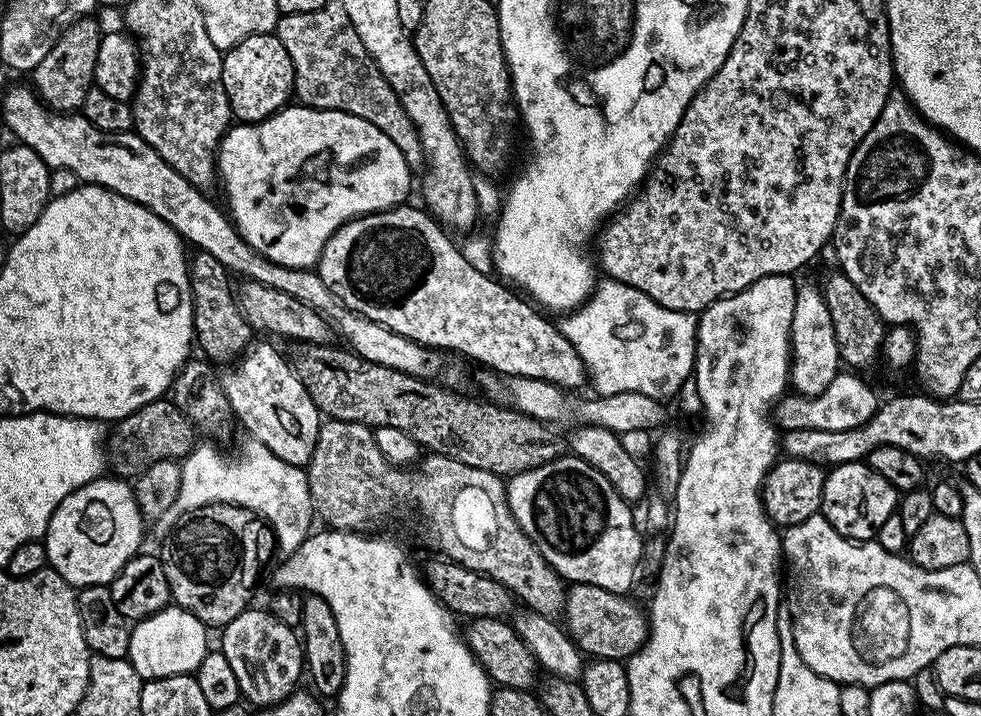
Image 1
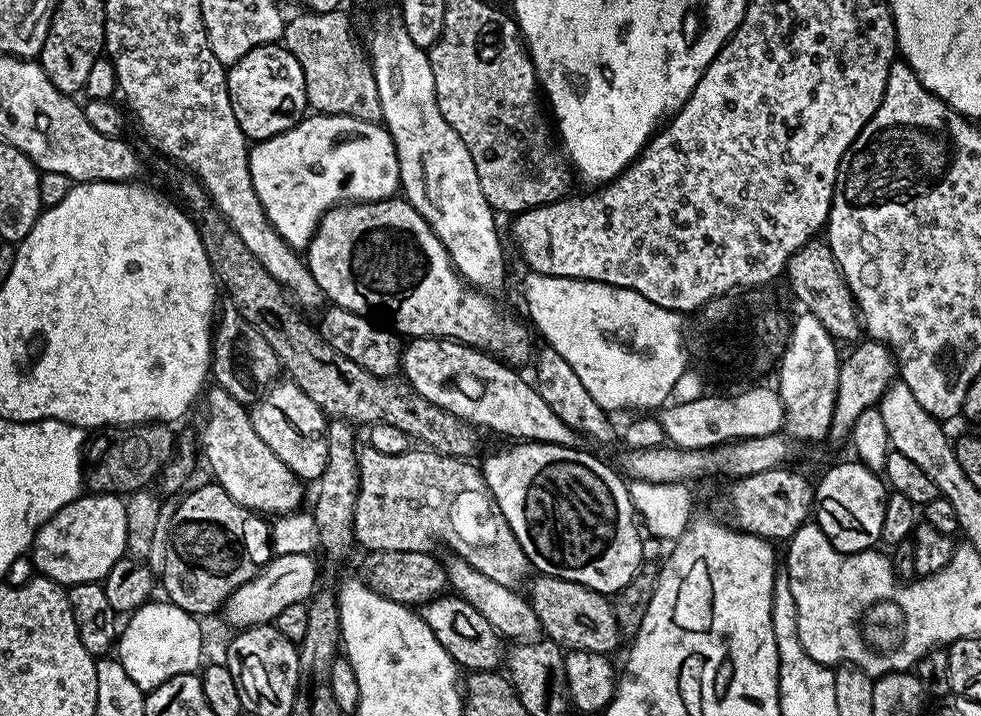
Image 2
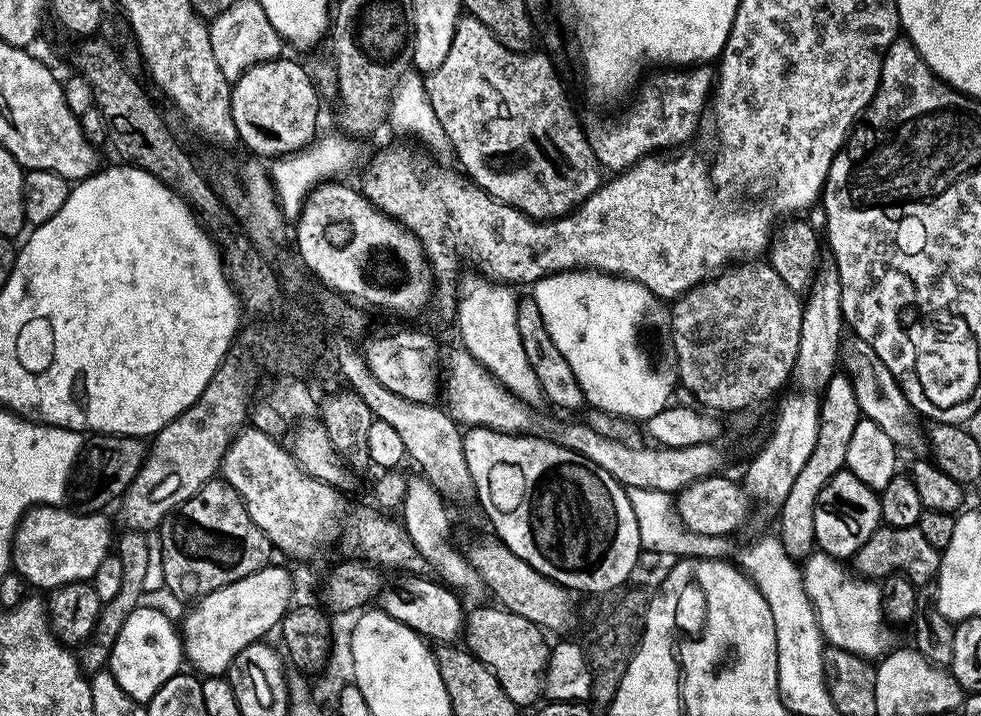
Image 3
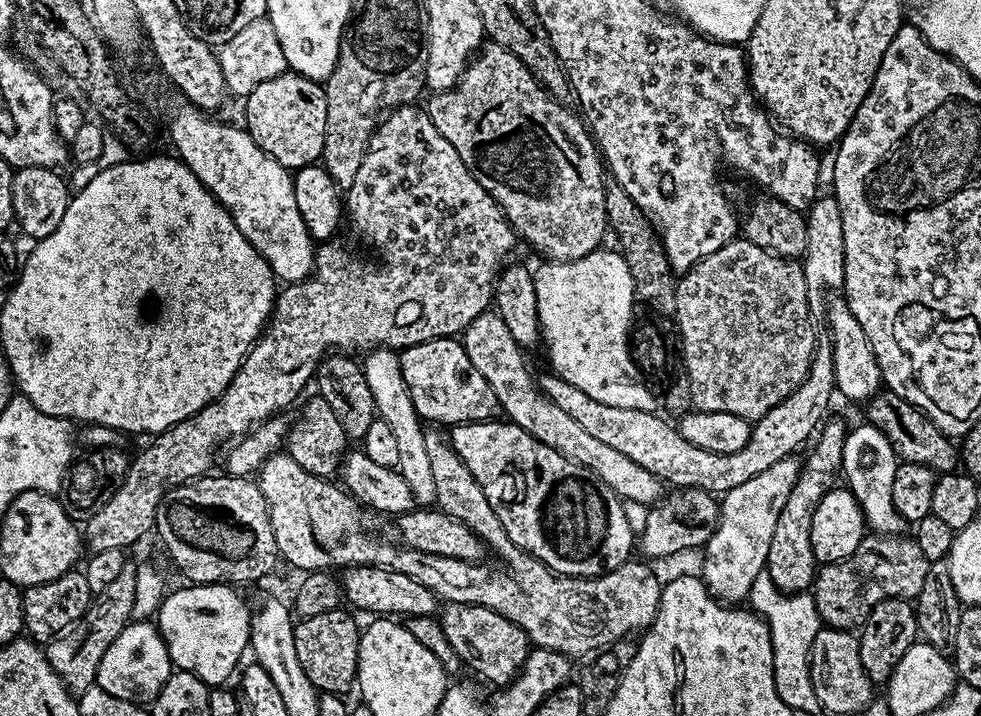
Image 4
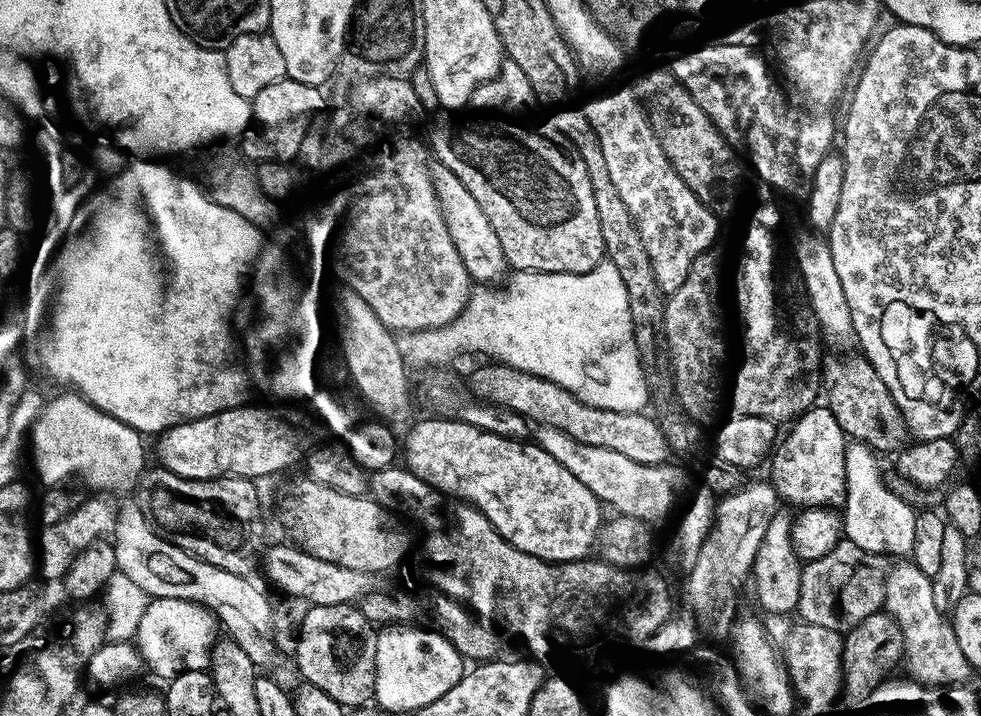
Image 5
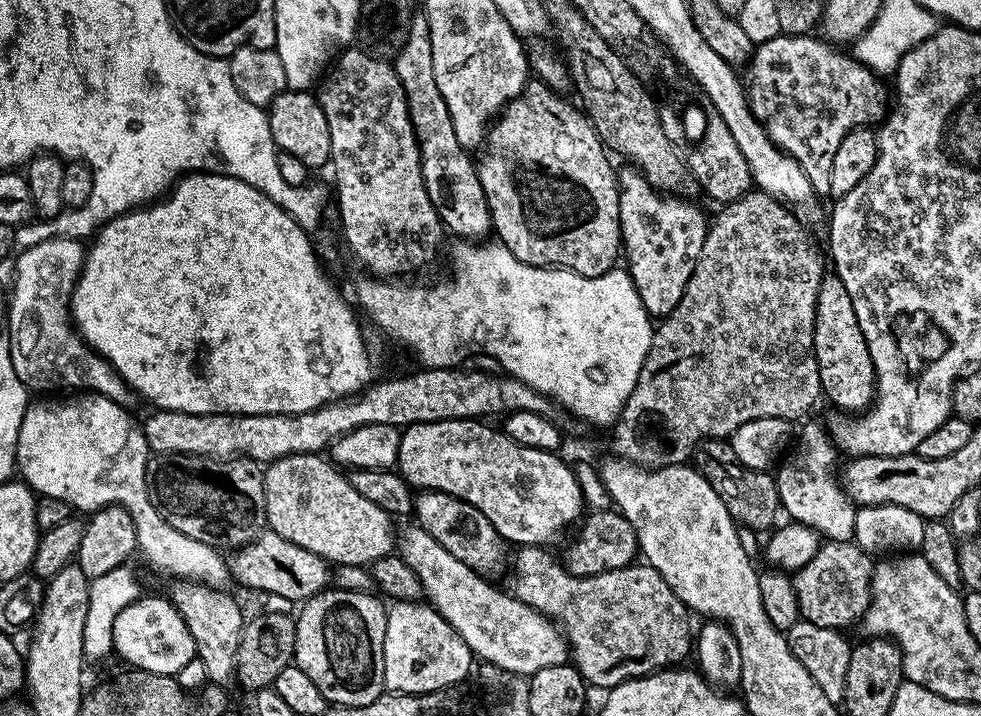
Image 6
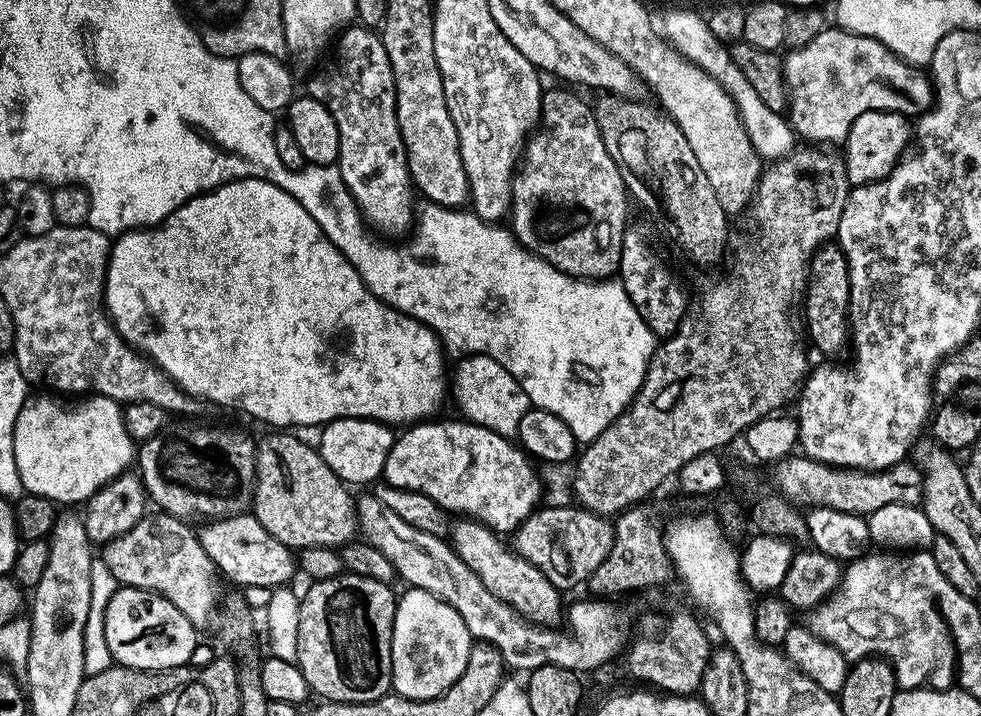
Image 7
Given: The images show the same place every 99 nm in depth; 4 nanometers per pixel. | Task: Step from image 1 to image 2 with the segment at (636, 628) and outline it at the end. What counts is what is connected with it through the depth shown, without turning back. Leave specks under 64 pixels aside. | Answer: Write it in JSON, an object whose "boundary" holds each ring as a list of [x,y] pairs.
{"boundary":[[[536,574],[531,577],[530,601],[543,635],[560,645],[561,649],[574,652],[612,651],[622,643],[620,627],[614,618],[612,601],[603,592],[595,592],[578,582],[566,578]]]}

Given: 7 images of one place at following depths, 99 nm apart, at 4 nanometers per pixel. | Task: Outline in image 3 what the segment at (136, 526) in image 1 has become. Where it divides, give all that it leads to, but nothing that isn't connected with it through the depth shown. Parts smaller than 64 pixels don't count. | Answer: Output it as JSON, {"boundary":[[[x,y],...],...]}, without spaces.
{"boundary":[[[51,504],[29,508],[12,539],[11,567],[33,589],[51,590],[70,582],[91,581],[114,544],[114,532],[112,536],[106,517],[98,512],[77,512]]]}

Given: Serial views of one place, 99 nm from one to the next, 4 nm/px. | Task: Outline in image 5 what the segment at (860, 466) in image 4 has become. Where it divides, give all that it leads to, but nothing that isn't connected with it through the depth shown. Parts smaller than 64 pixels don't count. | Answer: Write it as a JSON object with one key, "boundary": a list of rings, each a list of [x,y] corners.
{"boundary":[[[849,443],[848,453],[844,456],[848,493],[844,496],[842,505],[843,535],[854,542],[854,546],[862,546],[862,550],[867,552],[889,558],[904,558],[914,546],[917,509],[911,508],[909,501],[884,481],[876,459],[877,453],[868,445]]]}

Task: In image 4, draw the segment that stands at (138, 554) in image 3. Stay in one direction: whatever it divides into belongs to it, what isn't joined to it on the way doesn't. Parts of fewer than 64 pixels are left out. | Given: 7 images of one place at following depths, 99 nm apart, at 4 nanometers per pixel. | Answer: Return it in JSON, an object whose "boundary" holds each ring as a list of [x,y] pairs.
{"boundary":[[[125,563],[123,570],[93,599],[91,606],[79,622],[72,625],[62,636],[47,641],[46,655],[50,666],[64,679],[64,685],[69,692],[79,694],[93,687],[98,674],[98,666],[102,666],[102,658],[106,650],[122,634],[122,630],[133,619],[134,610],[134,584],[136,582],[136,564]]]}

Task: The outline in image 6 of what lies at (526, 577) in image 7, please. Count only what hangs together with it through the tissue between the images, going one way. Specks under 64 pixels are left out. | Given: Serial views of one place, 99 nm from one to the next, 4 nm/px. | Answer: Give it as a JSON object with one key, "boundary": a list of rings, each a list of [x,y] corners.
{"boundary":[[[424,490],[415,497],[414,520],[426,530],[426,534],[442,542],[442,546],[446,546],[446,550],[450,550],[450,554],[454,554],[458,562],[466,562],[466,566],[485,578],[495,577],[495,572],[509,567],[510,552],[507,552],[509,549],[506,542],[500,537],[498,530],[494,530],[490,518],[486,518],[482,510],[470,506],[470,502],[459,500],[445,492]]]}

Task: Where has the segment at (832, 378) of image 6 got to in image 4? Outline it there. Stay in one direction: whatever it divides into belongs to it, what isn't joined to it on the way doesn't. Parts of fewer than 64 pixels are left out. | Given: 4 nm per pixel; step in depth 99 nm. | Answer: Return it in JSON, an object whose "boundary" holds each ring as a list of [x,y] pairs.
{"boundary":[[[881,390],[867,401],[867,423],[873,424],[894,446],[897,457],[905,464],[924,464],[928,468],[935,468],[937,473],[954,472],[958,468],[958,448],[954,445],[953,437],[948,436],[938,426],[934,426],[932,419],[910,402],[906,402],[896,392]]]}

